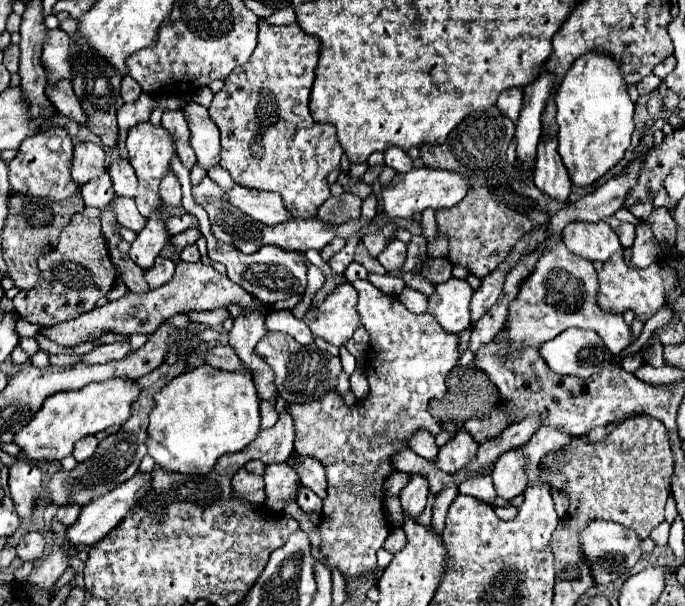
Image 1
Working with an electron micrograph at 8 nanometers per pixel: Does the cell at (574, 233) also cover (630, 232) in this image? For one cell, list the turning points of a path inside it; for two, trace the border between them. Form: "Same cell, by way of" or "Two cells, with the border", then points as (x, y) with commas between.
Two cells, with the border (604, 221), (617, 234), (620, 244), (622, 244), (624, 249)

